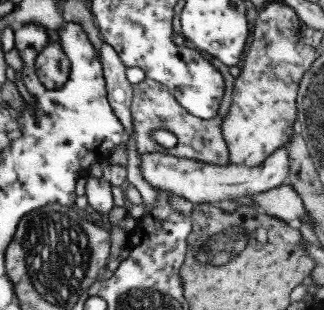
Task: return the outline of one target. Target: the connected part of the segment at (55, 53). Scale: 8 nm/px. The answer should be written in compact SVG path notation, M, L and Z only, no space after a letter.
M49 40L38 51L33 69L39 83L48 90L60 88L69 79L69 60L55 41Z

